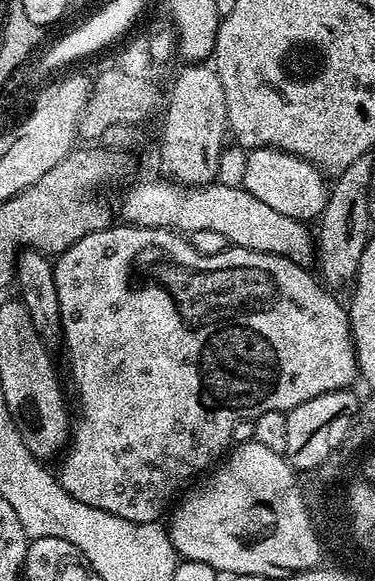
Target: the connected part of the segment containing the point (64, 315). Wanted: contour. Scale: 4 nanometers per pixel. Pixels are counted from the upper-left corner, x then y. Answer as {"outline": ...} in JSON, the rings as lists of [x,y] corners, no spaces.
{"outline":[[[130,222],[120,225],[120,228],[112,226],[85,234],[85,238],[58,253],[53,264],[63,327],[63,348],[67,352],[67,368],[71,371],[75,392],[79,395],[79,420],[77,416],[71,429],[71,439],[58,461],[57,475],[59,485],[73,494],[77,502],[97,506],[97,510],[117,514],[117,518],[125,518],[129,522],[154,524],[163,511],[166,513],[172,507],[171,495],[186,480],[194,481],[200,474],[206,473],[228,451],[232,443],[231,431],[242,420],[254,421],[256,416],[269,410],[288,413],[292,408],[301,406],[301,402],[309,402],[309,398],[342,388],[350,389],[351,383],[359,376],[359,363],[355,357],[355,340],[351,337],[348,309],[344,305],[342,308],[331,297],[334,295],[314,275],[311,277],[307,273],[304,265],[294,264],[289,258],[275,256],[271,252],[254,252],[234,246],[206,256],[192,246],[190,239],[170,228],[140,228]]]}

